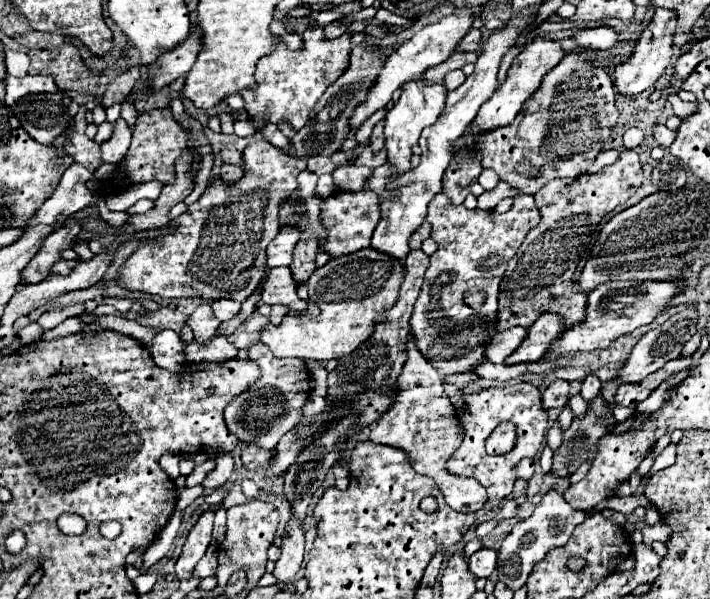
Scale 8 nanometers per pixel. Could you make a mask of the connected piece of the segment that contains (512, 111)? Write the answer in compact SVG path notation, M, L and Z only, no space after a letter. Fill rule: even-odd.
M535 38L533 42L529 42L529 44L525 46L525 50L513 60L513 64L511 64L511 68L509 68L509 72L507 72L505 84L503 84L499 90L495 90L495 94L479 108L479 114L477 114L477 118L475 118L471 124L473 124L473 126L479 126L479 128L483 128L483 130L491 130L491 128L497 128L497 126L511 124L511 122L515 120L515 116L519 114L523 102L539 88L543 76L545 76L549 70L553 70L553 68L561 62L563 56L565 56L565 50L563 50L563 46L561 46L559 42L555 42L555 40Z

